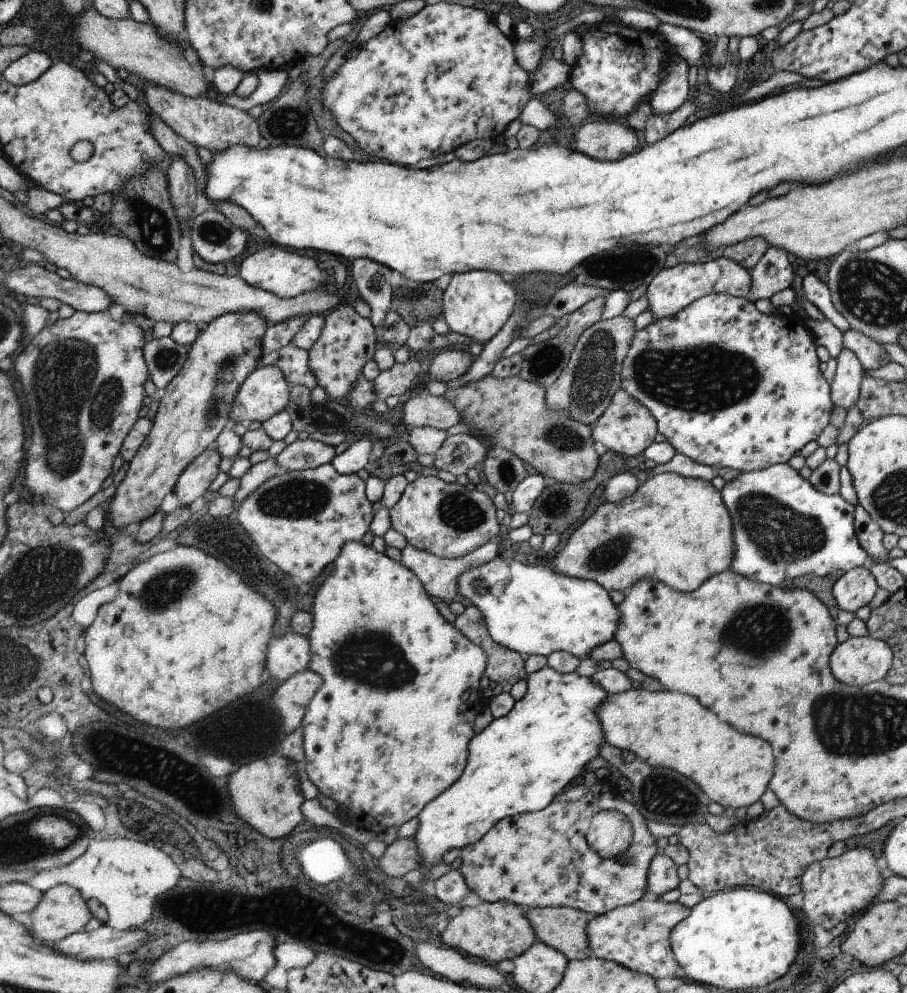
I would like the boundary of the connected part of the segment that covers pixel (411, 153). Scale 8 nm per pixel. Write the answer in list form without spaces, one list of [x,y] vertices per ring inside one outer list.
[[[440,2],[433,6],[426,5],[418,14],[414,14],[410,18],[392,19],[382,32],[358,47],[358,54],[355,57],[346,56],[344,63],[336,69],[329,79],[323,81],[322,106],[328,110],[328,114],[334,116],[338,126],[351,138],[354,138],[354,142],[366,155],[366,158],[400,164],[400,166],[416,166],[420,160],[428,160],[428,158],[434,158],[438,154],[455,152],[468,142],[477,139],[499,140],[508,125],[518,119],[522,109],[532,98],[530,96],[530,73],[516,64],[513,39],[502,34],[494,17],[473,7],[446,2]]]

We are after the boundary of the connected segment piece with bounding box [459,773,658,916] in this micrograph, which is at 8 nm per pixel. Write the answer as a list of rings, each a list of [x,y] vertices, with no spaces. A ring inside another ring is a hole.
[[[601,773],[591,787],[584,784],[568,786],[564,791],[566,794],[563,792],[542,812],[518,814],[514,818],[506,818],[506,822],[498,822],[490,834],[487,833],[474,845],[464,847],[459,854],[459,871],[470,891],[486,903],[508,901],[522,908],[571,907],[595,916],[641,901],[640,898],[648,891],[649,865],[658,855],[657,840],[649,830],[650,822],[642,817],[633,803],[624,800],[617,786],[614,776]],[[606,810],[618,810],[630,820],[633,842],[627,849],[626,860],[601,858],[586,844],[586,828],[590,826],[590,818]]]

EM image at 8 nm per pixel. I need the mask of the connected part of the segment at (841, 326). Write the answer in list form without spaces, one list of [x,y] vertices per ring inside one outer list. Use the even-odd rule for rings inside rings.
[[[814,274],[806,275],[802,280],[802,289],[808,302],[822,311],[825,318],[830,320],[840,332],[850,330],[848,320],[844,319],[831,302],[828,286]]]

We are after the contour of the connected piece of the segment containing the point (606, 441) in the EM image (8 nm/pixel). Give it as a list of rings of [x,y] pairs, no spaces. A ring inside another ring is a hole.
[[[621,388],[613,395],[612,404],[602,414],[601,419],[593,426],[593,438],[600,442],[608,451],[616,452],[622,456],[634,457],[644,454],[655,442],[658,434],[656,418],[650,413],[644,403],[638,402],[628,391]]]

